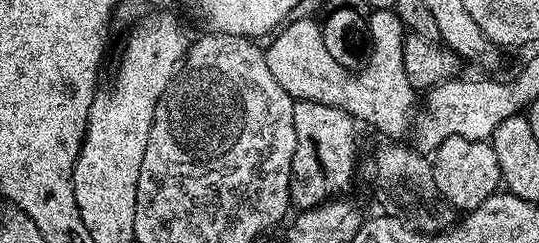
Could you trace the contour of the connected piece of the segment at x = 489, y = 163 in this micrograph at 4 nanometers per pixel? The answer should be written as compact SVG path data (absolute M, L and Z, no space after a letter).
M464 136L448 137L432 152L432 166L436 189L440 189L442 198L447 199L451 207L462 213L484 205L502 183L500 161L496 161L494 148L486 141L468 140Z

